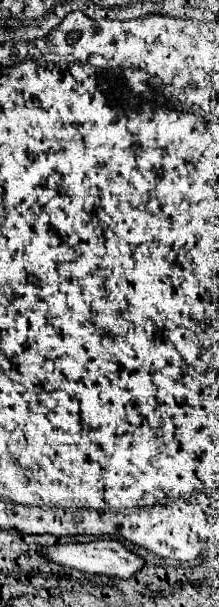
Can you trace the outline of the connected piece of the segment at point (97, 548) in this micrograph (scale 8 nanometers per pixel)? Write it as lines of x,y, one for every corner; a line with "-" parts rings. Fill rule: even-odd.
94,540
88,544
64,544
52,546
42,552
48,560
78,568
82,572
108,574
116,578
130,578
142,570
144,558
130,552
120,540

